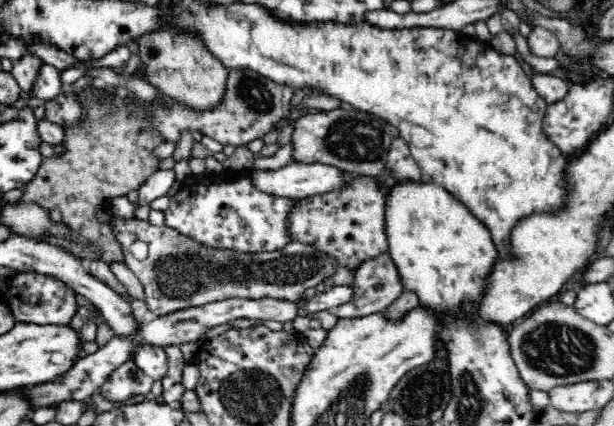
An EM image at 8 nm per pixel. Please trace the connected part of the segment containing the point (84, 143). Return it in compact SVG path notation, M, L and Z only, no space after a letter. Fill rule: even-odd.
M91 85L76 94L83 112L77 124L63 128L64 153L40 162L36 175L22 187L19 203L35 203L46 211L58 209L62 214L61 223L66 223L73 235L85 239L85 242L76 242L52 236L47 239L48 243L62 247L82 261L100 259L110 264L124 261L122 246L108 222L98 222L96 211L111 207L114 197L136 191L156 173L161 160L156 158L154 150L165 140L156 128L146 126L146 110L136 110L122 96L104 96L98 100L96 91L97 85Z

